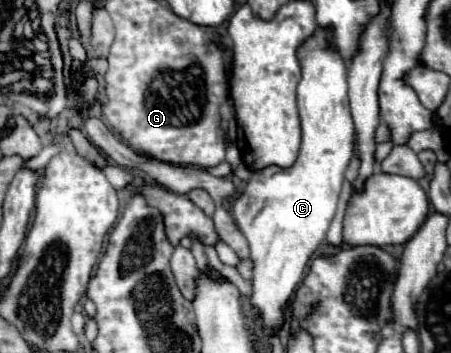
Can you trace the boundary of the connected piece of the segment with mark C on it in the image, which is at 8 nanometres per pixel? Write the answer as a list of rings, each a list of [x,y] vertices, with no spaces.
[[[320,28],[302,44],[298,50],[298,58],[302,64],[302,80],[298,84],[298,112],[302,120],[302,148],[296,162],[290,168],[266,166],[256,170],[248,180],[244,194],[234,202],[232,214],[234,220],[250,244],[250,260],[254,264],[252,270],[252,294],[250,306],[256,320],[256,326],[264,336],[276,334],[288,322],[288,308],[302,286],[306,268],[320,250],[326,240],[326,232],[336,214],[340,188],[344,182],[344,170],[354,156],[354,122],[348,108],[348,84],[346,84],[346,62],[340,54],[328,48],[330,34]]]

